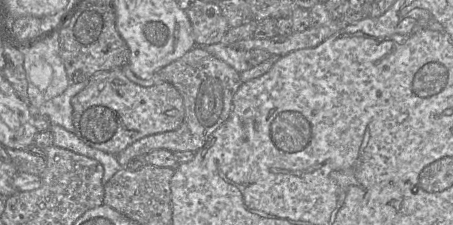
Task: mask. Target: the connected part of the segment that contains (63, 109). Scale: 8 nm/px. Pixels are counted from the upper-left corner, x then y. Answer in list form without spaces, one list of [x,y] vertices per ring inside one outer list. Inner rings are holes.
[[[88,80],[70,83],[63,93],[44,102],[37,110],[38,113],[47,116],[51,124],[59,125],[67,131],[75,133],[72,121],[73,108],[71,99],[86,87],[87,82]]]

